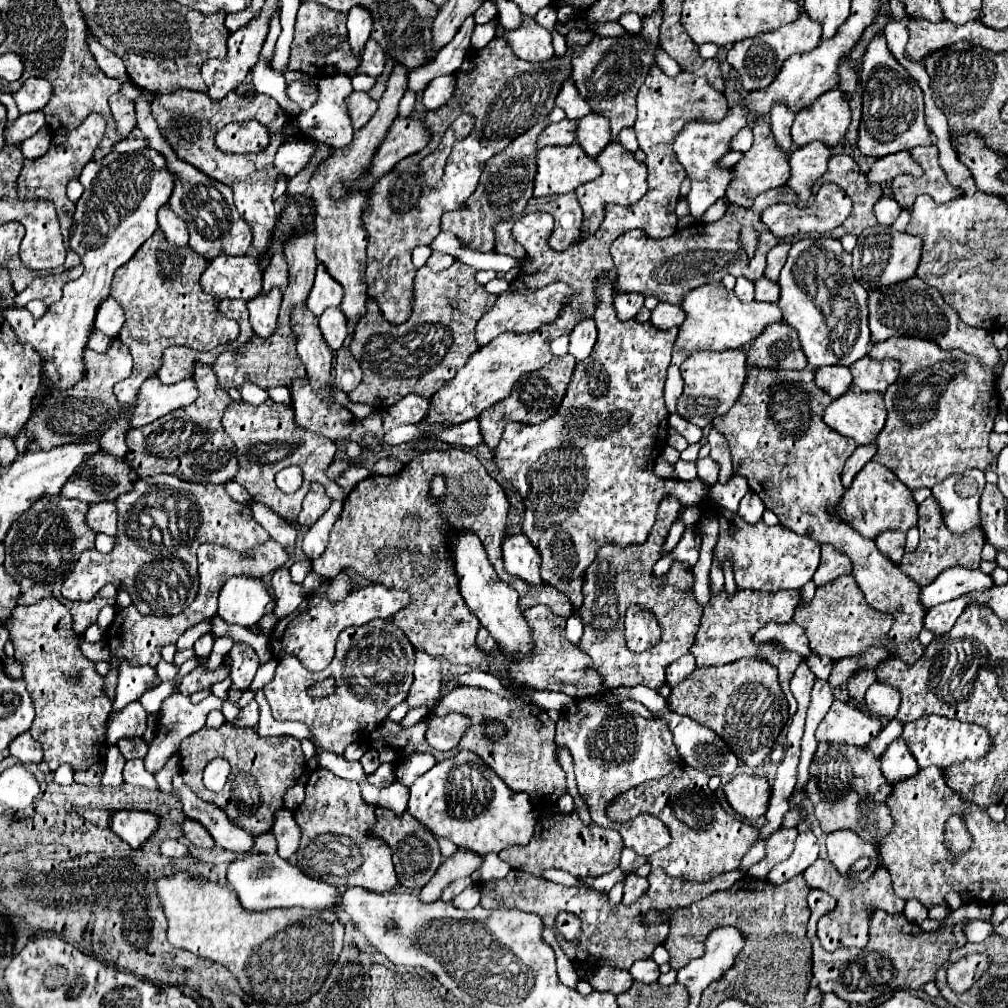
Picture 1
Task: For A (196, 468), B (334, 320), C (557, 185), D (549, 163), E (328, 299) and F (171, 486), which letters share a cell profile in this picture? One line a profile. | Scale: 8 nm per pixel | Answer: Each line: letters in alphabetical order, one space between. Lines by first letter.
A
B
C D
E
F

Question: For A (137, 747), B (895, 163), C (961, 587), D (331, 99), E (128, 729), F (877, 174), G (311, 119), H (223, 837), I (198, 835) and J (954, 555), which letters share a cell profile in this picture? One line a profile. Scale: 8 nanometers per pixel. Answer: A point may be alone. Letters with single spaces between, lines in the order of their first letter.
A
B F
C
D G
E
H
I
J

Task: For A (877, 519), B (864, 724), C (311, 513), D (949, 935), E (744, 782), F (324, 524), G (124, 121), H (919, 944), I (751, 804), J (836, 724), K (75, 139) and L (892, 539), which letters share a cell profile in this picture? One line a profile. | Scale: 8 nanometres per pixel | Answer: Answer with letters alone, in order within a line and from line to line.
A
B J
C
D H
E I
F
G
K
L

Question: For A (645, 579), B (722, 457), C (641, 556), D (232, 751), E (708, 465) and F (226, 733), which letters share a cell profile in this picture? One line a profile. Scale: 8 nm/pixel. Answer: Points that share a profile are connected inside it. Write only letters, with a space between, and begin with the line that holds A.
A C
B
D F
E

